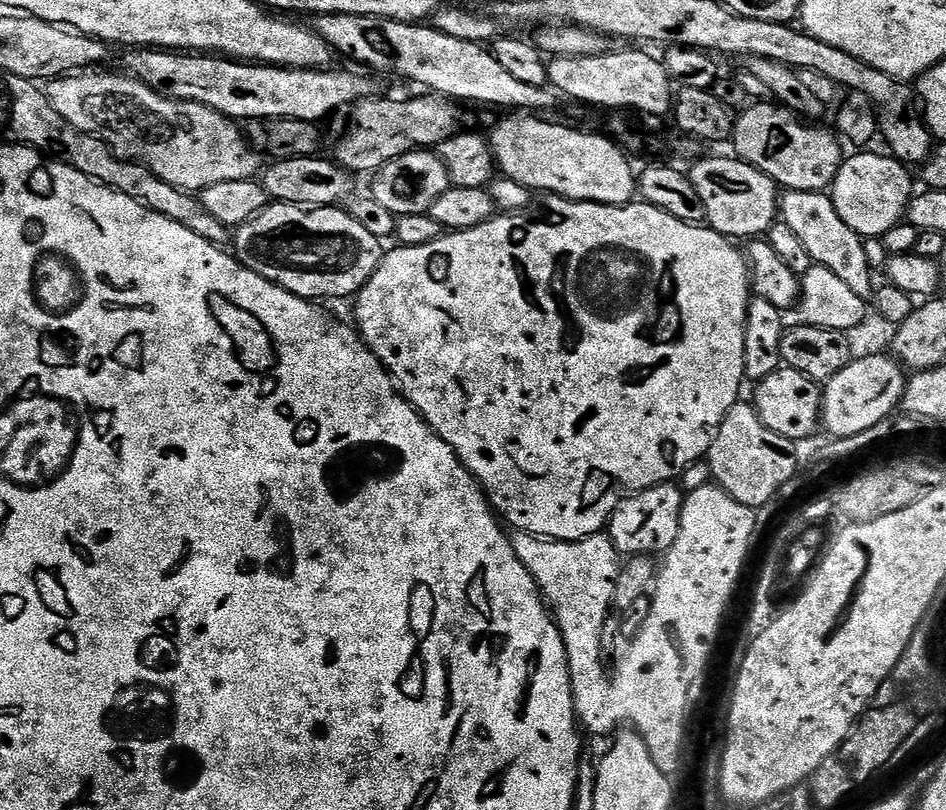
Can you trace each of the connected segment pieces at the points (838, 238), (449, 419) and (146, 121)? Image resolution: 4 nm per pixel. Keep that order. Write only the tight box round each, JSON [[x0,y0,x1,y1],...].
[[779,191,876,296],[354,194,754,540],[46,74,261,194]]

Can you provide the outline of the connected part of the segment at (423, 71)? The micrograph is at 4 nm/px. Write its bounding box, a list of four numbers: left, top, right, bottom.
[310,14,566,114]

